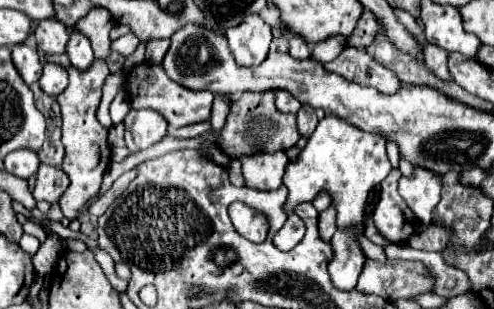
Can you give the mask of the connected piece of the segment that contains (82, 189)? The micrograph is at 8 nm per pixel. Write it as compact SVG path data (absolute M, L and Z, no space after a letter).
M96 59L90 69L80 71L76 67L68 67L70 85L56 97L62 109L62 143L66 147L66 157L62 163L64 173L70 177L70 187L60 197L60 207L64 217L76 219L78 211L84 207L84 203L94 197L100 189L102 177L106 167L110 165L110 145L108 145L108 129L100 125L96 119L96 109L102 97L102 83L108 77L108 67L102 59Z

